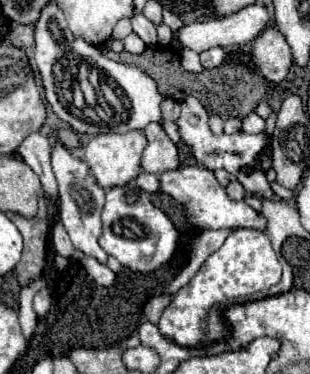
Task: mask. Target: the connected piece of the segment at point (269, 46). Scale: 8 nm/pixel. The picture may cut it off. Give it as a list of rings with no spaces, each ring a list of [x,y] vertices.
[[[267,26],[253,42],[253,62],[256,69],[271,82],[281,82],[293,64],[291,48],[277,26]]]

